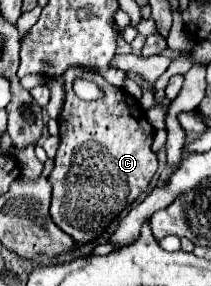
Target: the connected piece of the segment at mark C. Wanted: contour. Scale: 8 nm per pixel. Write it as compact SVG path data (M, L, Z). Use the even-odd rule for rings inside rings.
M74 66L62 78L66 102L58 116L60 148L54 158L54 170L48 176L54 188L50 216L60 230L76 242L86 244L96 240L148 188L158 170L158 158L152 152L154 128L138 102L124 90L110 86L100 74L90 74ZM76 78L96 82L106 96L96 102L80 100L72 90Z

